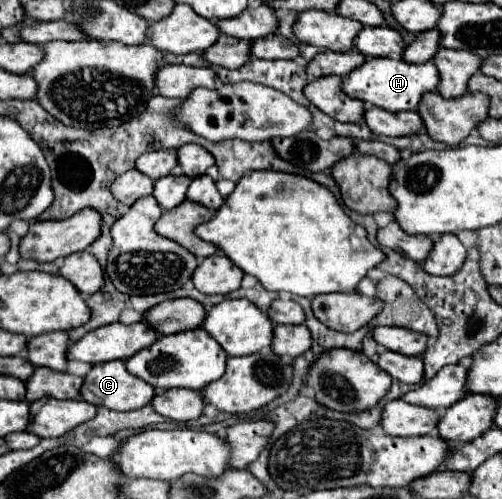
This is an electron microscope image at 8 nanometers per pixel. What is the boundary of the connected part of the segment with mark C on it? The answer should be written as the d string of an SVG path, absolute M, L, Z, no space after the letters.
M113 360L95 364L85 376L81 398L111 410L137 410L153 402L155 388L125 370L125 362Z

